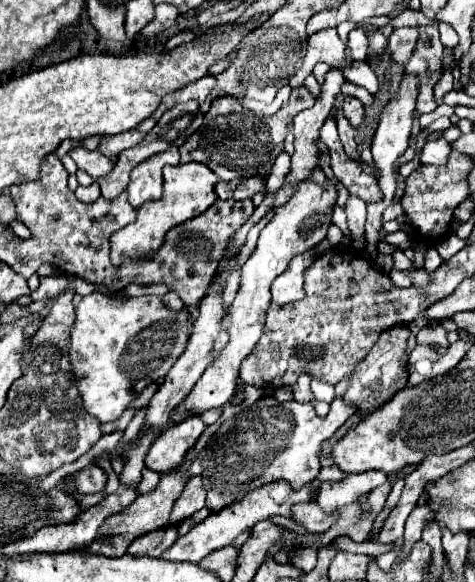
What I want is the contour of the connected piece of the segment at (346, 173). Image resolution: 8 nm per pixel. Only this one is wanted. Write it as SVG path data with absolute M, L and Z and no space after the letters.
M330 117L320 127L320 141L326 143L326 147L330 151L330 159L332 159L330 167L334 171L334 175L338 177L338 181L344 183L344 187L352 195L358 195L366 203L372 203L372 199L380 199L380 189L376 187L376 179L366 175L358 167L358 163L352 161L344 153L342 143L338 139L338 131L336 131L336 121L332 121Z

